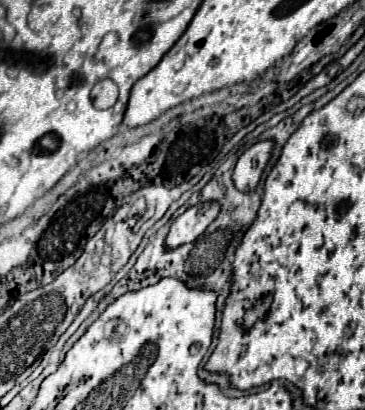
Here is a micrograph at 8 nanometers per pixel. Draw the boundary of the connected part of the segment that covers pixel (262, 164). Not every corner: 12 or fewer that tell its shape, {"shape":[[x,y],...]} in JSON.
{"shape":[[260,140],[238,158],[234,184],[254,192],[274,140]]}

